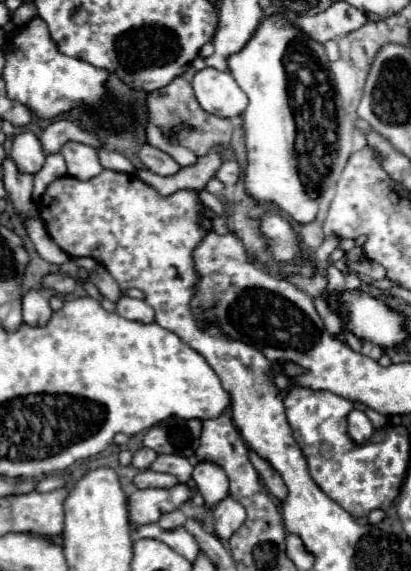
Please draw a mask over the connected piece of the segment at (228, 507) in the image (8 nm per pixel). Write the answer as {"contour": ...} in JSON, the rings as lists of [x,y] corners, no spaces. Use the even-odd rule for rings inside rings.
{"contour":[[[227,497],[213,509],[213,517],[215,517],[215,535],[221,541],[227,541],[245,521],[245,509],[233,497]]]}

